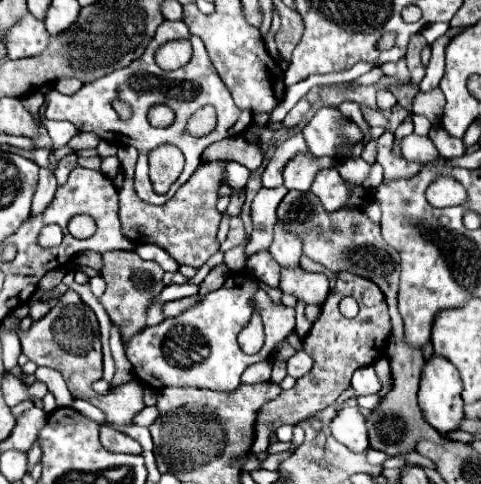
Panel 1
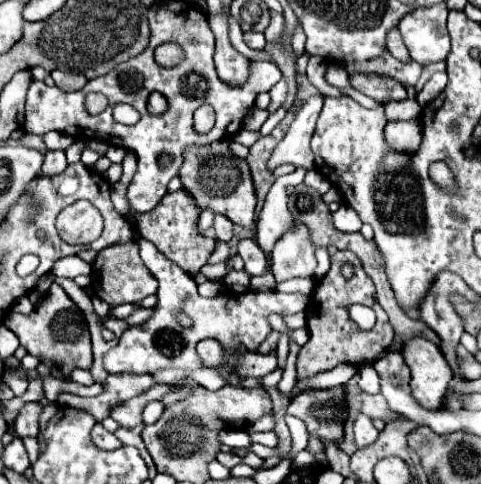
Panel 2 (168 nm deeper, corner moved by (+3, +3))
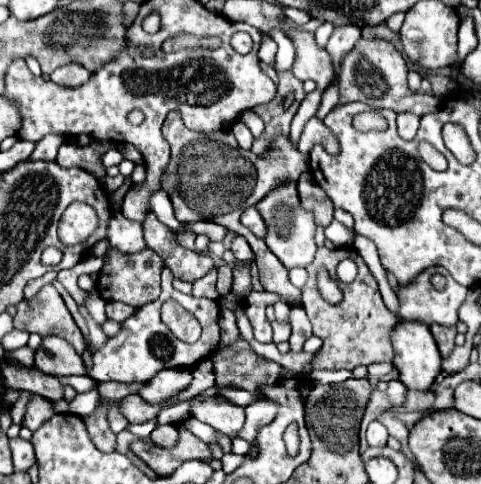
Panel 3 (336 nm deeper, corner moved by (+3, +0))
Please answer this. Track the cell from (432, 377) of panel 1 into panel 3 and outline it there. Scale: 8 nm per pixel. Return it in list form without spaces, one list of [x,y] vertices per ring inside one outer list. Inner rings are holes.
[[[402,320],[394,326],[392,346],[394,346],[394,368],[400,372],[402,384],[410,390],[426,392],[432,386],[434,378],[440,374],[440,362],[442,362],[442,356],[436,348],[436,342],[432,338],[430,328],[422,322]]]

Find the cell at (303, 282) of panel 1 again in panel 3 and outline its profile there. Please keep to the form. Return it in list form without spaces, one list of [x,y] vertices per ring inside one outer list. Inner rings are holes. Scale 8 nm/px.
[[[296,182],[290,184],[280,184],[278,188],[274,188],[274,192],[268,192],[258,204],[258,212],[266,222],[266,238],[264,242],[268,244],[268,248],[278,256],[278,260],[286,266],[286,268],[306,268],[316,254],[316,242],[314,242],[314,216],[312,212],[306,212],[300,206],[300,196],[296,190]]]

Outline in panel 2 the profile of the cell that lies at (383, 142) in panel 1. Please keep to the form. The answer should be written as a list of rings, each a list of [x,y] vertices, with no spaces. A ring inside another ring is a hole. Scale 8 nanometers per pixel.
[[[418,119],[390,121],[384,129],[384,137],[396,153],[416,153],[422,141],[422,125]]]

